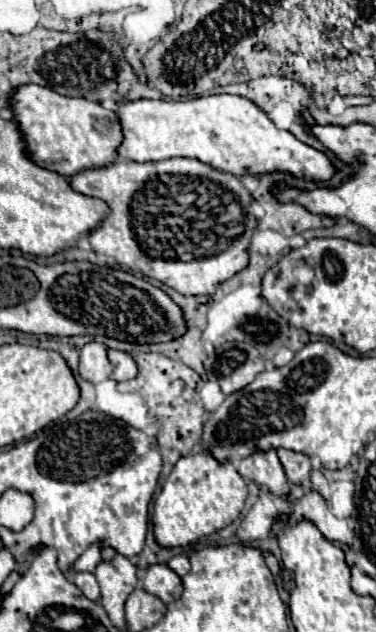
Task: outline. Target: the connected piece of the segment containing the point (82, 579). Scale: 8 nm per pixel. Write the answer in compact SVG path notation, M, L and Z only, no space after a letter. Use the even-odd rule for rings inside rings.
M75 573L73 575L73 583L83 591L83 595L91 601L99 601L101 599L101 591L99 591L99 583L95 579L93 573Z

